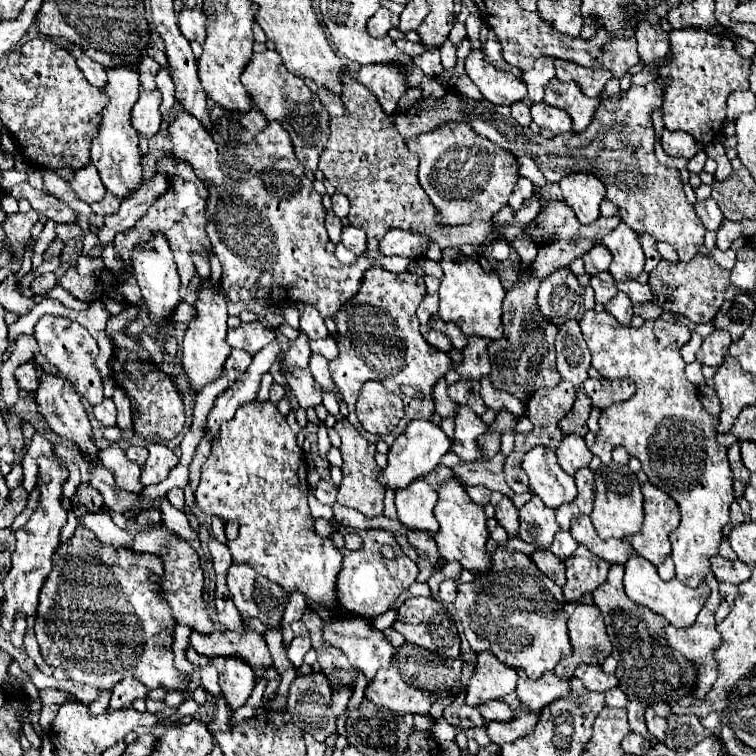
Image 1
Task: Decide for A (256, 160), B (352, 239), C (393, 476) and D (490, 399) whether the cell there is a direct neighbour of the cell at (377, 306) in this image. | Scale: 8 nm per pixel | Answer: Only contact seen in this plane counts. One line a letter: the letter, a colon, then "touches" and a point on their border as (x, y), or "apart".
A: touches (349, 299)
B: apart
C: touches (410, 422)
D: apart

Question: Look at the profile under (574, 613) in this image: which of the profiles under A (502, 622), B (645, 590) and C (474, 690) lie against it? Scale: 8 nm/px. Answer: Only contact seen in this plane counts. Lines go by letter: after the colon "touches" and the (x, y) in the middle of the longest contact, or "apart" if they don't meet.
A: touches (567, 635)
B: apart
C: apart

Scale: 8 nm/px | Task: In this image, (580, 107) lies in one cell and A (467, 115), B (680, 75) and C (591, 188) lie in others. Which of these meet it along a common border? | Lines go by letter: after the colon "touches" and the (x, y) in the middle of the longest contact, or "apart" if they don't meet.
A: touches (592, 117)
B: apart
C: apart

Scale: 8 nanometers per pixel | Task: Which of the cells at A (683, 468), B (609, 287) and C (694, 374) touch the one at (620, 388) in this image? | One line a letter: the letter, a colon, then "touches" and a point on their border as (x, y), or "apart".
A: touches (626, 399)
B: apart
C: apart

